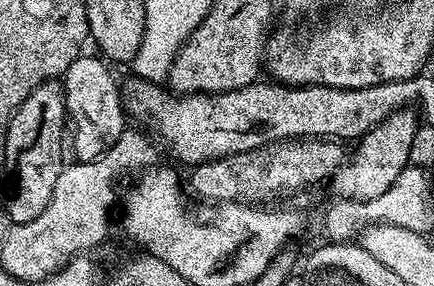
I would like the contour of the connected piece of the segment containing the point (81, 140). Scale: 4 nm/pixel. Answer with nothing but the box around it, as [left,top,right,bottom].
[63,53,125,163]

